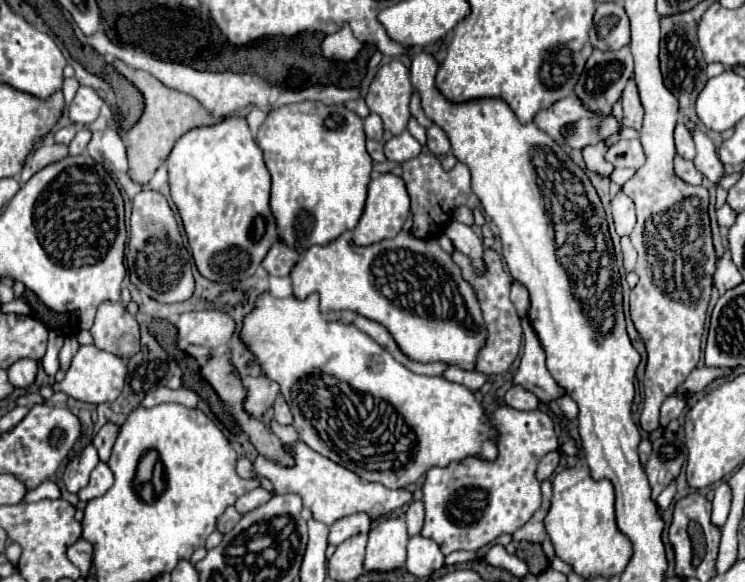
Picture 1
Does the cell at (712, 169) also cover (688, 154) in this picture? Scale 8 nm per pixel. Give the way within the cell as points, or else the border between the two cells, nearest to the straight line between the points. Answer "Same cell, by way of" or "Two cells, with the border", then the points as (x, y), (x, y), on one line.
Two cells, with the border (685, 120), (684, 125), (687, 127), (688, 133), (691, 133), (691, 136), (693, 137), (696, 146), (696, 158), (694, 159), (694, 161)

